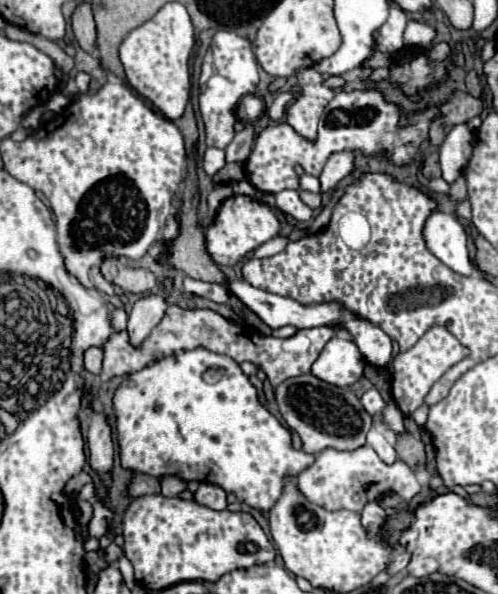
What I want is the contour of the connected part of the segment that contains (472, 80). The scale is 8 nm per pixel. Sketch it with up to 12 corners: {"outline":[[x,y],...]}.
{"outline":[[468,72],[466,86],[472,96],[482,96],[476,72]]}

